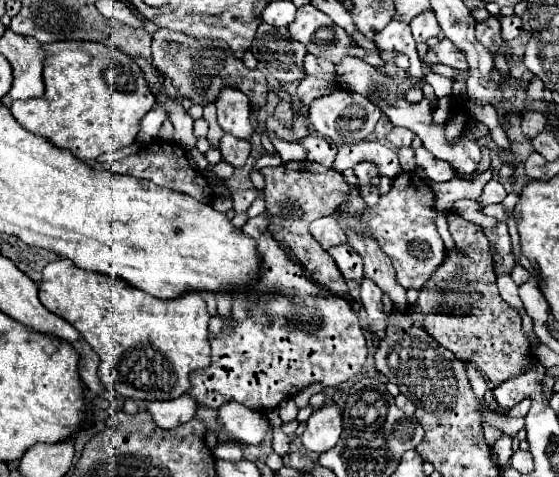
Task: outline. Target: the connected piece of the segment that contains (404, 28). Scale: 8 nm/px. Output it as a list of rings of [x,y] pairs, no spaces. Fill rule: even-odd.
[[[391,21],[383,29],[383,33],[377,35],[375,45],[381,51],[403,51],[411,59],[411,75],[423,77],[423,73],[421,73],[423,63],[421,63],[421,59],[417,55],[417,47],[415,47],[415,41],[413,41],[409,25],[399,23],[399,21]]]

